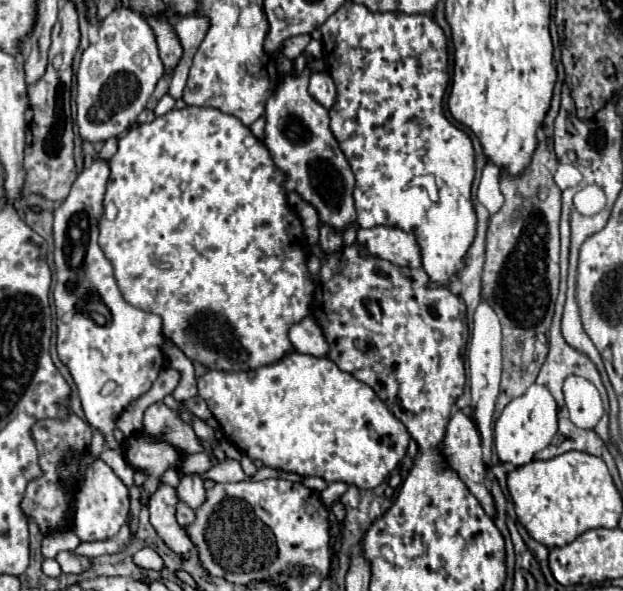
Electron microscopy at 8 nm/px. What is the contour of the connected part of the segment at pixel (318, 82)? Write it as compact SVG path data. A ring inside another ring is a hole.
M314 71L310 75L308 91L326 109L330 109L336 103L336 85L328 71Z

